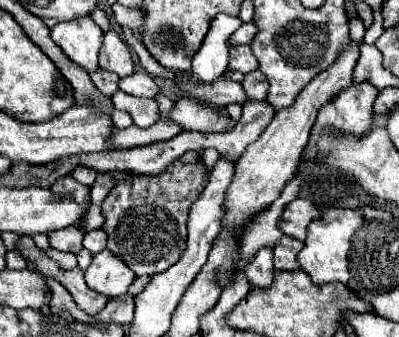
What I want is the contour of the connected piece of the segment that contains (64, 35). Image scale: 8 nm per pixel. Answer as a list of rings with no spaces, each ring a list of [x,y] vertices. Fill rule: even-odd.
[[[91,18],[55,24],[51,28],[51,38],[63,54],[83,70],[93,72],[99,68],[97,56],[101,50],[103,32]]]

